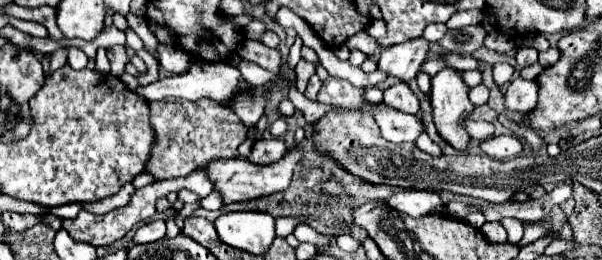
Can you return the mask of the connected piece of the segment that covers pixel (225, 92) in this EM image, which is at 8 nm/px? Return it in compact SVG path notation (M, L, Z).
M198 59L196 63L192 63L192 67L186 73L172 75L166 79L158 79L150 85L136 87L134 91L136 91L136 95L140 95L146 101L158 101L158 99L166 99L166 97L180 97L180 99L196 101L196 99L208 97L208 99L214 99L216 103L224 105L236 93L236 85L240 79L242 79L240 71L228 63L208 63L208 61Z

